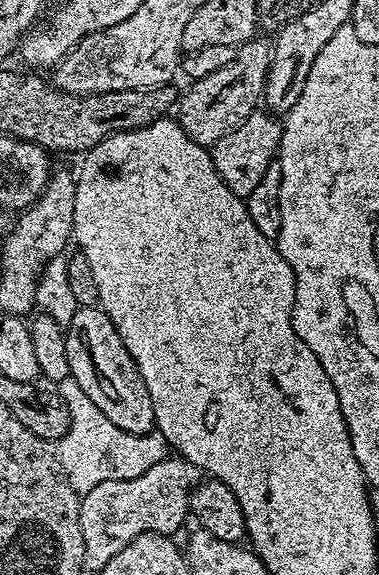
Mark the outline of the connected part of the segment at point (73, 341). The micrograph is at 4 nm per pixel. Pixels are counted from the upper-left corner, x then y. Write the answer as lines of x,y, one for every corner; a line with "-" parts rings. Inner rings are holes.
101,306
78,307
64,333
70,376
79,382
92,402
100,406
100,414
104,414
108,422
116,422
120,430
128,430
128,434
143,436
155,431
152,394
148,394
148,386
144,386
144,378
132,354
128,354
124,342
120,342
120,334
106,311

